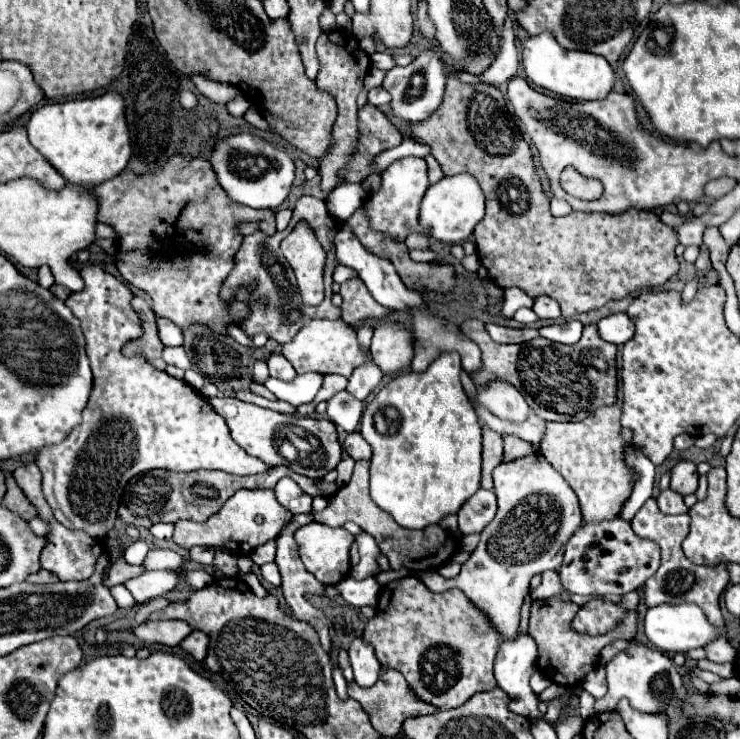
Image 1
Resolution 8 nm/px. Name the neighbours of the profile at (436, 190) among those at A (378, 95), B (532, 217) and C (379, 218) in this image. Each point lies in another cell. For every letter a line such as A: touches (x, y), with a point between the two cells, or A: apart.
A: apart
B: touches (481, 191)
C: touches (419, 210)

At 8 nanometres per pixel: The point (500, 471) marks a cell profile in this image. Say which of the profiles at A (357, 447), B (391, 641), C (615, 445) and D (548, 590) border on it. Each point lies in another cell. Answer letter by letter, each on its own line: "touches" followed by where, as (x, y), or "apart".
A: apart
B: touches (467, 599)
C: touches (565, 481)
D: touches (547, 570)

